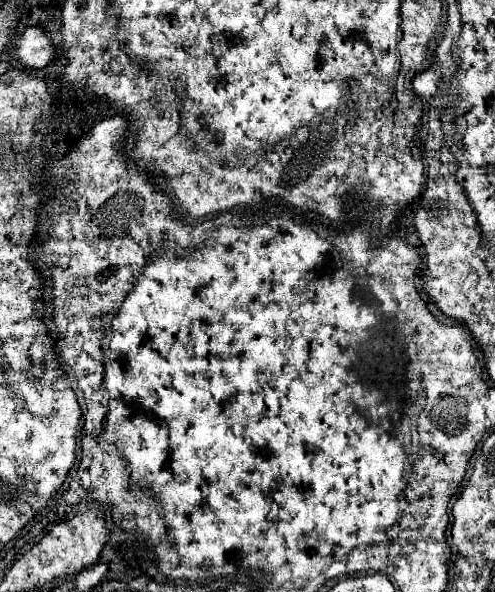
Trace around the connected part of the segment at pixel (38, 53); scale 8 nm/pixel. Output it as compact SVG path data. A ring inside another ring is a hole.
M27 27L23 35L17 39L17 57L29 69L47 67L57 55L51 39L45 35L41 27Z

